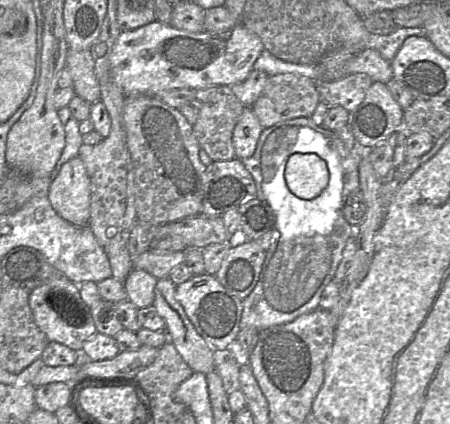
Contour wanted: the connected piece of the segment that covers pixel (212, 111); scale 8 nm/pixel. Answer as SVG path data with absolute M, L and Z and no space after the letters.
M217 86L212 99L203 103L192 128L200 148L213 162L235 158L232 135L244 109L231 86Z

